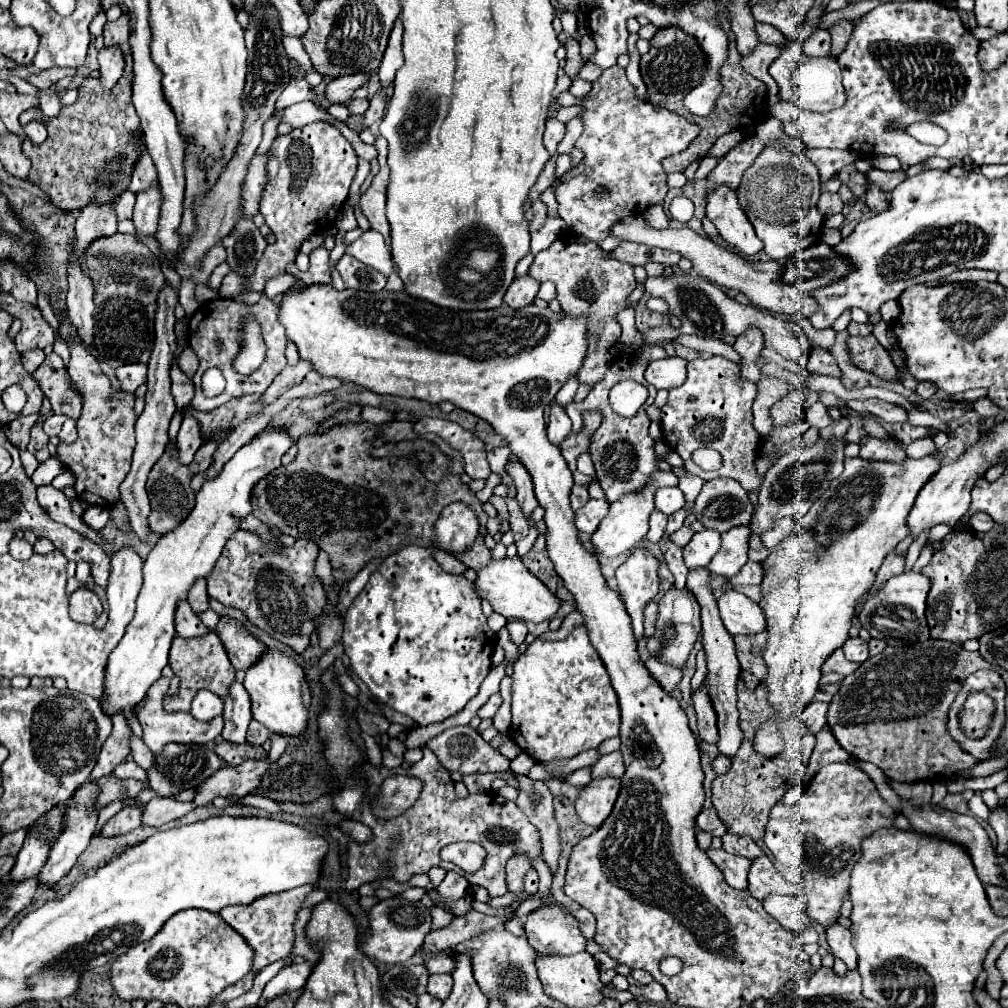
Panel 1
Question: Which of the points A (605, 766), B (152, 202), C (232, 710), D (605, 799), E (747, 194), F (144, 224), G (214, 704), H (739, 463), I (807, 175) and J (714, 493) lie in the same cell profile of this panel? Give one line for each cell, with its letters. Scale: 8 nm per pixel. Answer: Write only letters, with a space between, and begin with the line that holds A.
A
B F
C
D
E I
G
H
J

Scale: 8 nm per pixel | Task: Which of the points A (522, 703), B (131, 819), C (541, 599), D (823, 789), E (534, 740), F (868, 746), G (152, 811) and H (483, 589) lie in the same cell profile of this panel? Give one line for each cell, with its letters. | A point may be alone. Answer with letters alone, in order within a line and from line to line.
A E
B
C H
D
F
G

